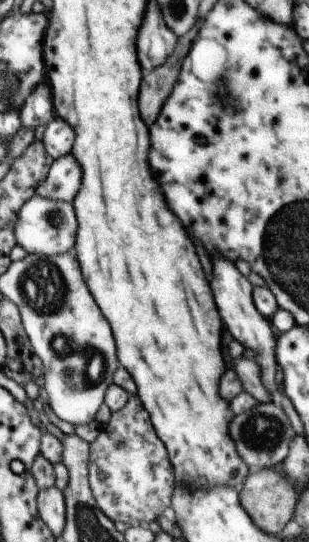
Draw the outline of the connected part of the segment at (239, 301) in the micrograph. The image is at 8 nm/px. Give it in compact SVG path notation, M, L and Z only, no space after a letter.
M217 253L216 258L214 258L214 272L212 272L212 278L210 280L214 280L214 296L218 296L218 308L222 308L222 316L226 316L226 328L230 330L230 334L244 346L244 348L250 348L252 351L255 351L253 360L256 362L256 365L259 369L259 378L263 388L266 388L266 391L272 395L272 400L274 401L274 396L276 396L276 376L274 376L274 372L276 372L276 362L277 356L274 356L274 348L276 347L276 334L274 334L274 330L272 330L272 324L270 324L270 320L264 318L264 315L256 308L255 302L252 302L253 293L252 293L252 284L236 270L236 266L232 264L232 262L228 262L225 257L220 256Z

